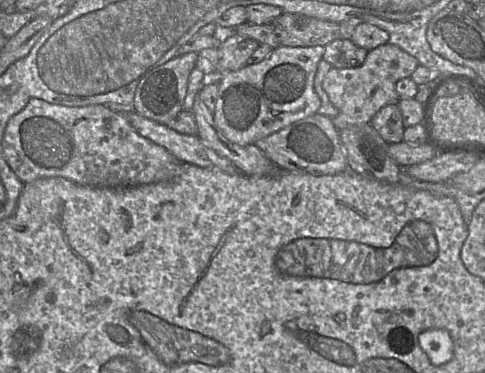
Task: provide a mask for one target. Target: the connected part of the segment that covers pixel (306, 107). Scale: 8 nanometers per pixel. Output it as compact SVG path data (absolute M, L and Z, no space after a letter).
M281 46L273 49L259 63L247 64L237 71L225 70L220 72L221 79L217 82L219 95L213 116L216 125L220 128L224 136L238 145L247 146L255 144L258 140L299 120L316 114L321 102L314 89L314 79L318 63L323 58L324 51L324 46Z

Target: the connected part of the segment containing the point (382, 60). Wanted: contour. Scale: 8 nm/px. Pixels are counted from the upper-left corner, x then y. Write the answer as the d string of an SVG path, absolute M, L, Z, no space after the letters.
M388 42L370 50L359 67L349 69L332 67L323 79L322 87L330 102L339 110L339 114L332 119L337 130L369 124L383 107L398 104L400 97L396 92L396 83L403 78L411 77L419 65L415 57Z

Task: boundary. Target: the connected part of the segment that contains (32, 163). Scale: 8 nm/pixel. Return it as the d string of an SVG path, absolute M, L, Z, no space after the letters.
M31 98L7 123L3 155L24 183L59 177L84 186L127 188L175 179L183 162L141 136L121 110L128 109L100 104L71 107Z

